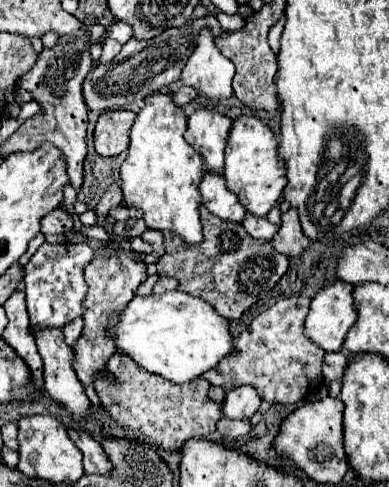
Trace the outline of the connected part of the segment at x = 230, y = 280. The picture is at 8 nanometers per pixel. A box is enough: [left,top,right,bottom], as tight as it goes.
[155,207,289,319]

